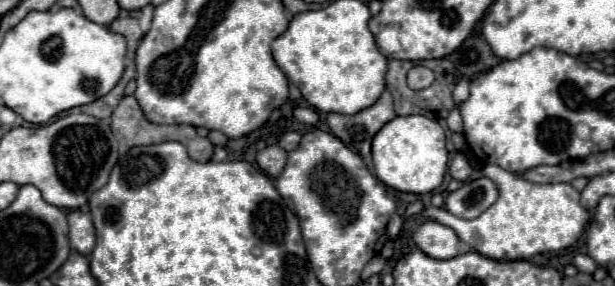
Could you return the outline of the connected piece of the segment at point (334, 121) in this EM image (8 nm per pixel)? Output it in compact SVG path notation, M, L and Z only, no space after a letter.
M388 90L378 98L378 102L354 116L344 114L328 114L328 126L334 136L338 136L346 146L356 150L366 166L372 170L372 158L370 158L370 142L376 136L376 132L394 118L392 108L392 96Z

